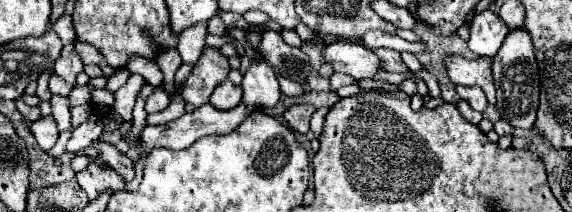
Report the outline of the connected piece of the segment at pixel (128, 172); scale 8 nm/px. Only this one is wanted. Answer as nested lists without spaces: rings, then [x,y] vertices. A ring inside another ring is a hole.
[[[95,141],[93,145],[101,149],[101,159],[105,159],[109,163],[109,167],[113,171],[117,171],[125,181],[131,181],[135,177],[135,165],[133,165],[133,161],[127,159],[127,157],[123,157],[113,145],[101,143],[101,141]]]

